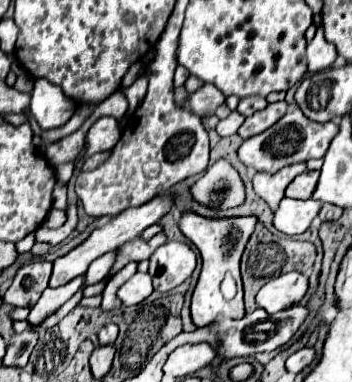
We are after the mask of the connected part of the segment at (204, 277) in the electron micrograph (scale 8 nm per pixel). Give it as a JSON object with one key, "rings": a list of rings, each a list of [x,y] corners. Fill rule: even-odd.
{"rings":[[[183,212],[179,218],[179,228],[197,246],[197,250],[201,252],[201,258],[203,258],[201,276],[199,276],[197,288],[195,288],[193,298],[191,298],[193,322],[201,328],[201,326],[207,326],[209,322],[213,322],[217,318],[243,318],[245,308],[243,308],[243,284],[241,284],[241,274],[239,274],[239,262],[241,262],[243,248],[245,248],[247,240],[251,238],[251,216],[207,218],[207,216],[201,216],[197,212]],[[233,230],[237,234],[231,238]],[[227,272],[237,282],[237,294],[231,300],[227,300],[223,296],[223,290],[221,290],[221,282],[223,282]]]}

